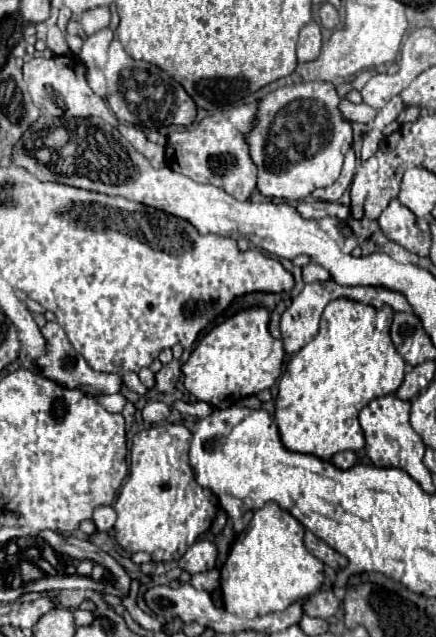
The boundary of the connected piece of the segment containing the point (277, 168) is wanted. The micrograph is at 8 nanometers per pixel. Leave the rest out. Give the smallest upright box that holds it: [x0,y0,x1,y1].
[247,82,353,202]

